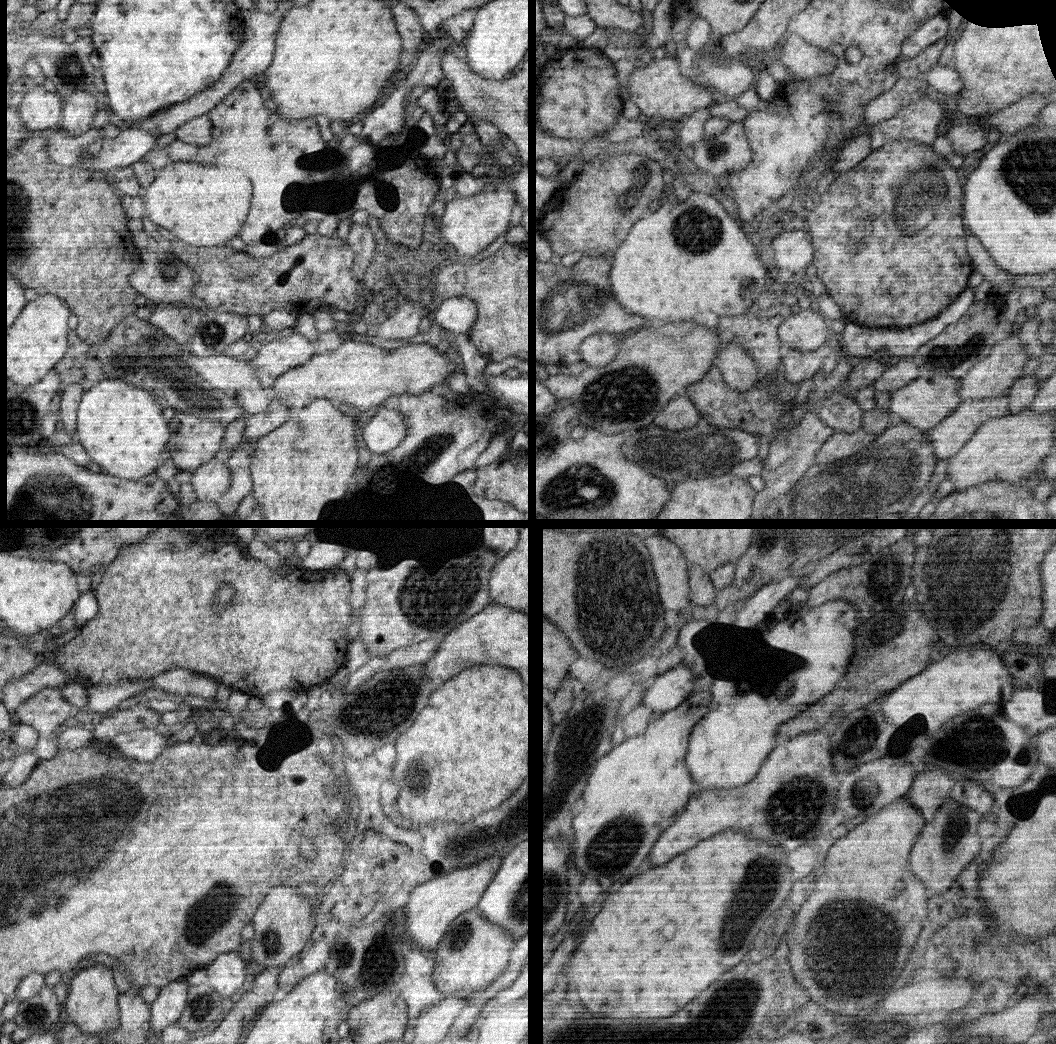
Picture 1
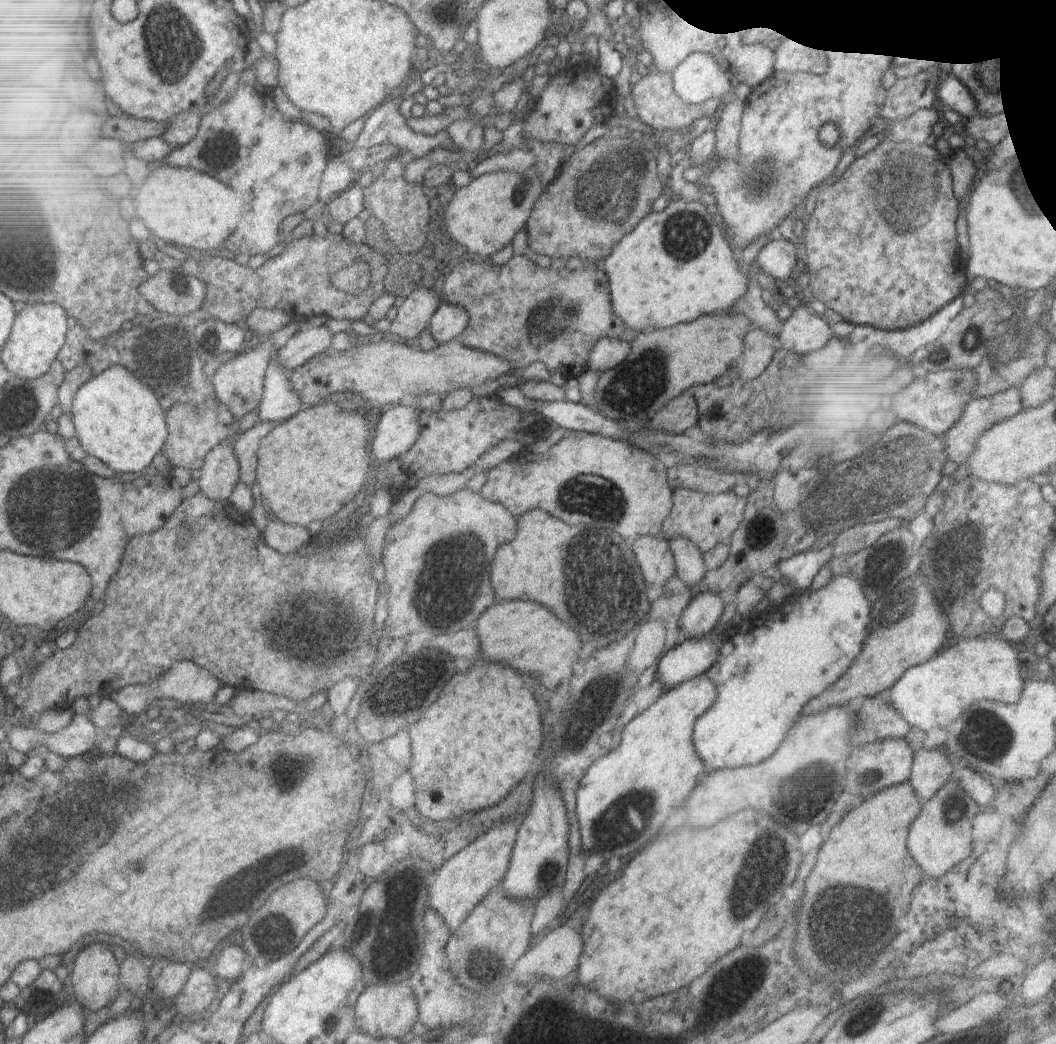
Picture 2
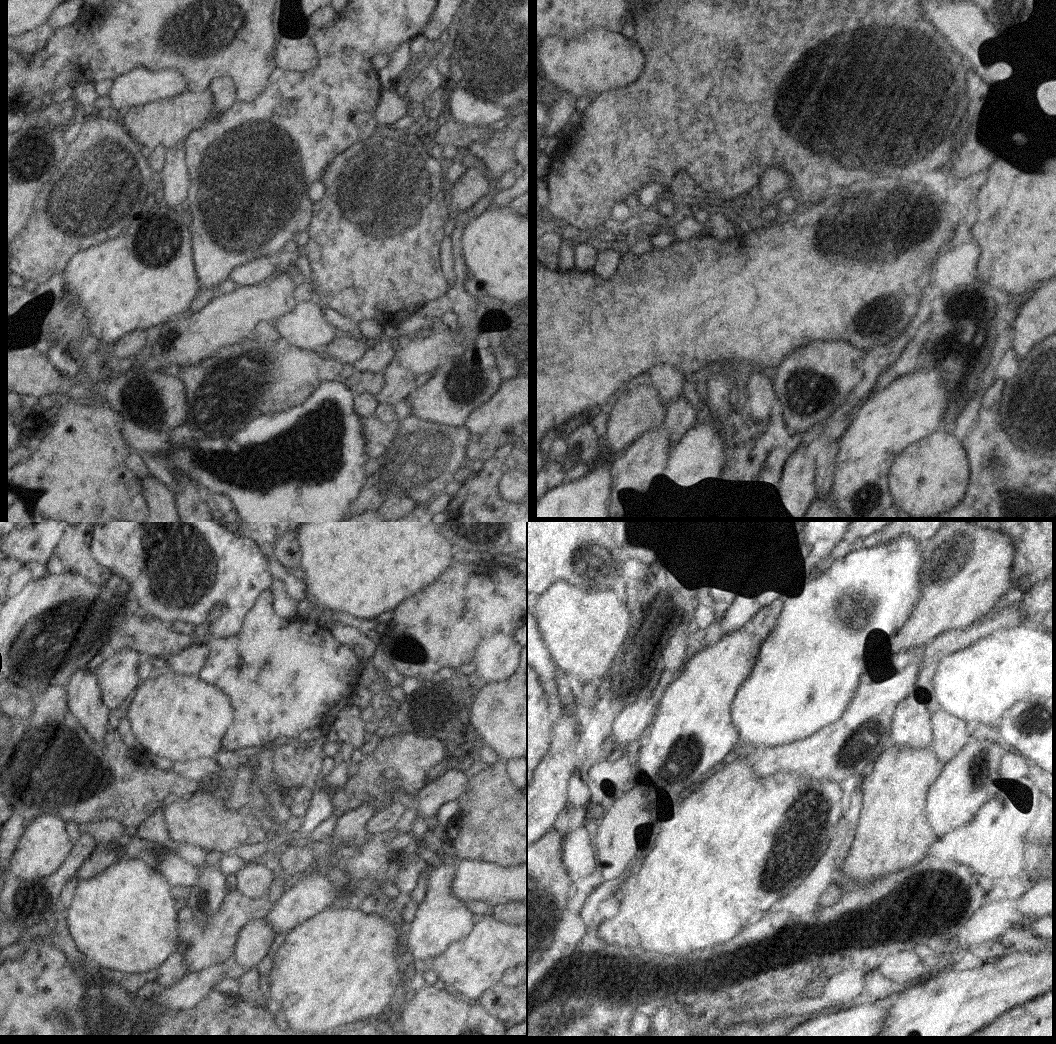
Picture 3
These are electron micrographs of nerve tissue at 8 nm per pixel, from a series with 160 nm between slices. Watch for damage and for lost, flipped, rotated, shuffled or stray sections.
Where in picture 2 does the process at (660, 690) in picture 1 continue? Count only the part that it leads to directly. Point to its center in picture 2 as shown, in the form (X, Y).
(692, 658)

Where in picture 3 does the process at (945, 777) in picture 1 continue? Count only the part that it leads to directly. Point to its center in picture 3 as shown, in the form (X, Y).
(951, 735)

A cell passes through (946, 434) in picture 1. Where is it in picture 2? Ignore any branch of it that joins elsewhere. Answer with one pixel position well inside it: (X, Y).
(980, 414)

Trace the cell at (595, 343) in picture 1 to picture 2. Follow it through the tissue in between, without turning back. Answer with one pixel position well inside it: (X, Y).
(607, 354)

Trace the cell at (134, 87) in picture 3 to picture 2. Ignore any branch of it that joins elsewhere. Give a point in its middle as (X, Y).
(699, 78)

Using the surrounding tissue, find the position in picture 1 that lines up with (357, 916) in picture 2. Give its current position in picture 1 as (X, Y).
(356, 921)

